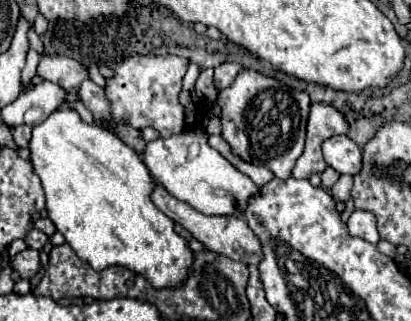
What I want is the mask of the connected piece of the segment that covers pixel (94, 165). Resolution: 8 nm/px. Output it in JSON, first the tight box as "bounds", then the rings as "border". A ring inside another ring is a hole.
{"bounds":[30,107,192,287],"border":[[[66,107],[48,115],[48,119],[32,129],[30,139],[30,163],[34,173],[40,177],[46,193],[46,211],[56,229],[64,235],[66,243],[76,251],[76,255],[100,271],[112,265],[128,267],[144,275],[154,287],[172,287],[184,281],[188,275],[188,263],[192,263],[192,251],[188,241],[176,235],[174,221],[168,219],[152,201],[152,177],[142,163],[140,155],[130,149],[116,135],[104,131],[98,125],[88,125],[80,115]]]}

